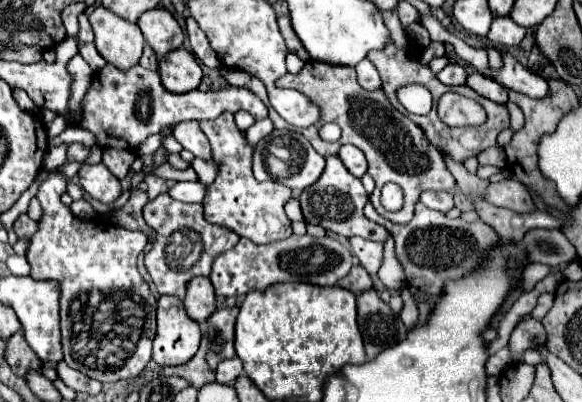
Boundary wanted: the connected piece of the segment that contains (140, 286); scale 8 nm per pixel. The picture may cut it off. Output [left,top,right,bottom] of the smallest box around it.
[27,171,157,383]

